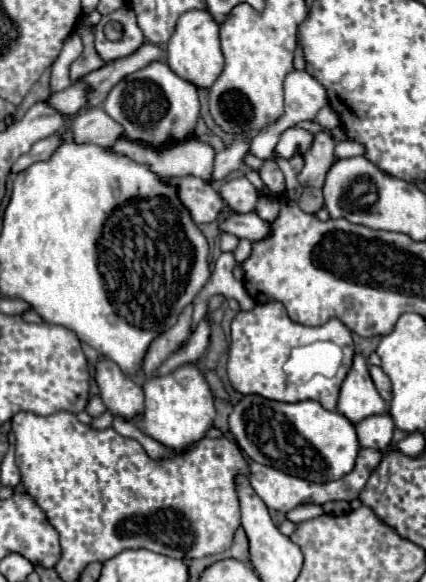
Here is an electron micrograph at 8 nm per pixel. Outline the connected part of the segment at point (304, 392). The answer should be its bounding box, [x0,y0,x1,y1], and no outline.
[227,302,355,410]

